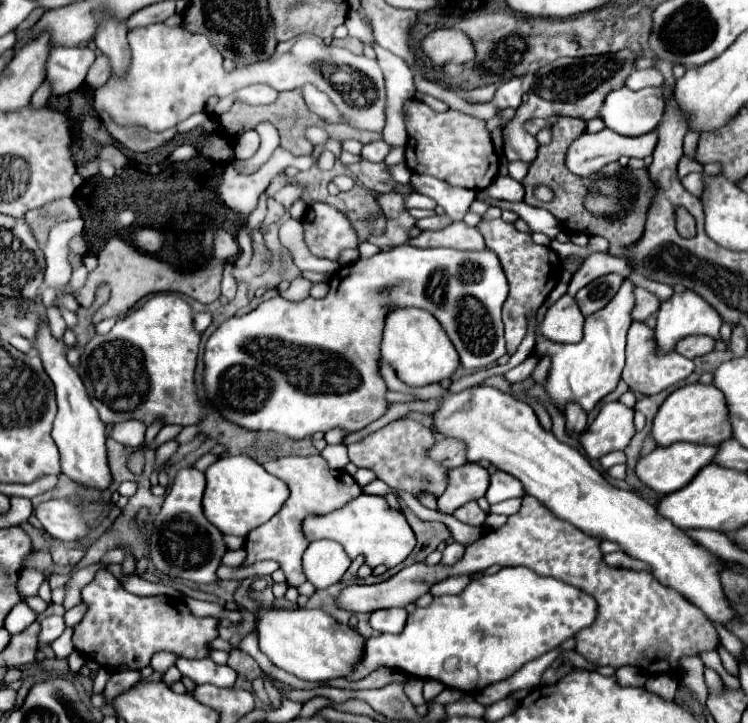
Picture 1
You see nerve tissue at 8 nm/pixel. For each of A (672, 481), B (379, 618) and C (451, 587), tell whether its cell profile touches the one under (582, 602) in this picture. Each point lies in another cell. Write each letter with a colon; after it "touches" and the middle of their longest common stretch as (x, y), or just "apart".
A: apart
B: touches (396, 633)
C: touches (456, 593)

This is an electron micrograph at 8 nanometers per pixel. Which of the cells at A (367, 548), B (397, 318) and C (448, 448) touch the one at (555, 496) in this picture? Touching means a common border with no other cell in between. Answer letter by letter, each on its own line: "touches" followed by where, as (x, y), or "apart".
A: apart
B: touches (401, 380)
C: touches (463, 441)

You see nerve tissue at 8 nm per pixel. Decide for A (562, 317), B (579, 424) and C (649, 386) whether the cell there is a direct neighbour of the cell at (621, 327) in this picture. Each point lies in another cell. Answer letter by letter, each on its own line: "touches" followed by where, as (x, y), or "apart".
A: touches (556, 341)
B: touches (577, 403)
C: touches (624, 349)

